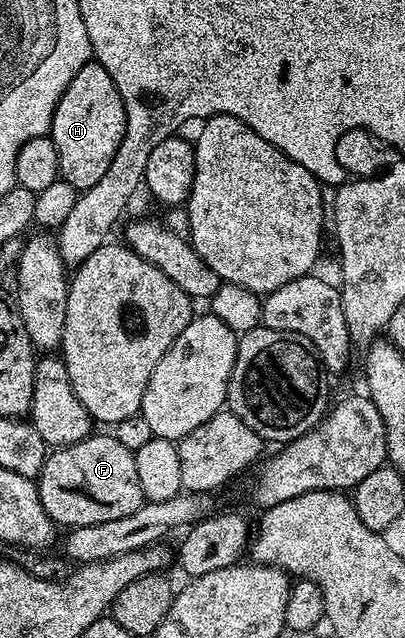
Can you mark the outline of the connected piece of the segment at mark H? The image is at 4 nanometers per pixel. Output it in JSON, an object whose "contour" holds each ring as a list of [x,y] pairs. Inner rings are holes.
{"contour":[[[89,62],[78,70],[66,88],[52,119],[51,138],[58,150],[60,180],[75,190],[94,186],[106,174],[126,130],[126,110],[114,78],[101,64]]]}

